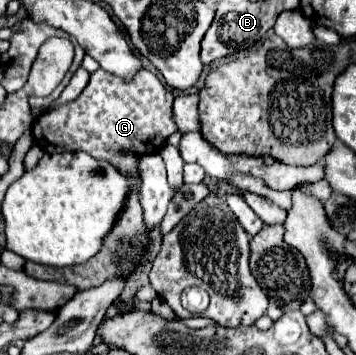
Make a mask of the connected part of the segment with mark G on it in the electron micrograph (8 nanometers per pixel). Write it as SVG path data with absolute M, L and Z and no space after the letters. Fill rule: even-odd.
M95 70L89 78L89 84L85 90L75 98L75 102L67 102L61 106L55 106L41 114L39 120L33 122L33 138L35 142L45 150L51 148L53 152L89 152L93 158L105 158L113 162L123 172L135 172L137 170L137 152L155 152L159 150L167 136L177 130L175 122L171 120L171 106L173 106L173 94L159 82L155 74L149 70L139 70L131 82L125 82L123 78L117 78L115 74L109 74L105 70ZM121 148L125 148L129 154L123 154Z

